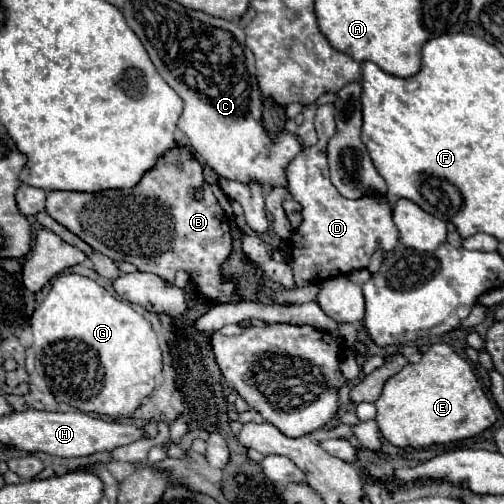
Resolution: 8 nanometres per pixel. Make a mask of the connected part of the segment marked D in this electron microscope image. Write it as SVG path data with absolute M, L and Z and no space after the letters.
M334 104L318 106L314 128L318 132L318 144L302 148L302 152L288 166L288 190L294 200L302 204L302 226L290 238L290 252L294 256L292 272L296 286L328 280L348 274L352 270L366 268L376 248L390 252L398 244L398 230L392 222L392 210L384 196L366 196L360 200L348 200L330 182L326 144L332 138Z

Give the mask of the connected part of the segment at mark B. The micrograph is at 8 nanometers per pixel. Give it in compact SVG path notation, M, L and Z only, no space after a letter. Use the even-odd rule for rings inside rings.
M190 146L170 148L166 154L160 156L156 166L148 170L134 188L102 190L94 194L52 190L48 192L46 212L56 222L60 222L70 232L74 232L78 238L82 238L86 244L90 244L94 250L106 254L114 262L130 262L138 266L140 272L152 272L162 276L164 280L174 280L174 274L178 270L186 270L196 282L196 288L204 298L212 302L222 302L222 304L240 302L240 298L236 296L234 284L226 282L220 272L222 262L230 256L230 250L232 250L230 224L212 188L204 182L202 164L196 160L194 150Z

